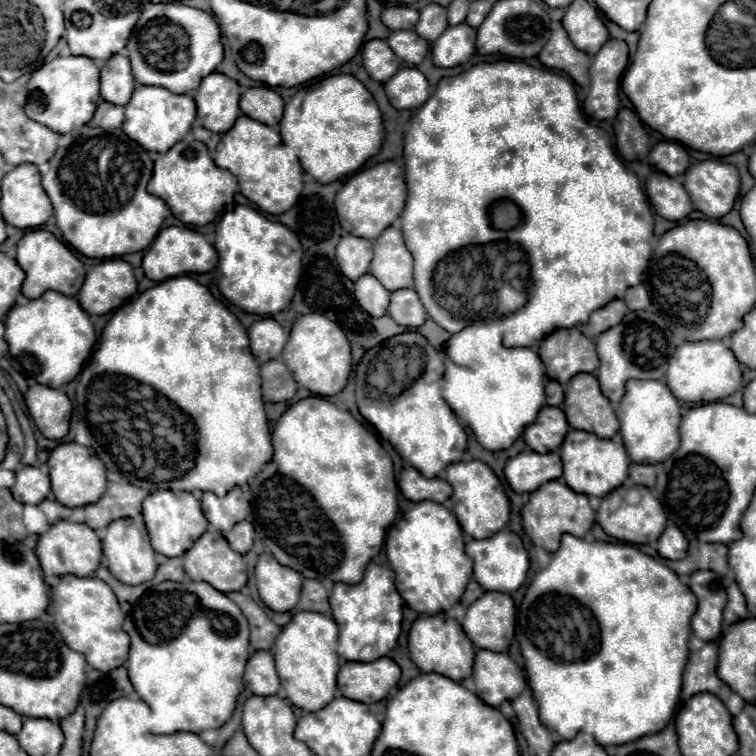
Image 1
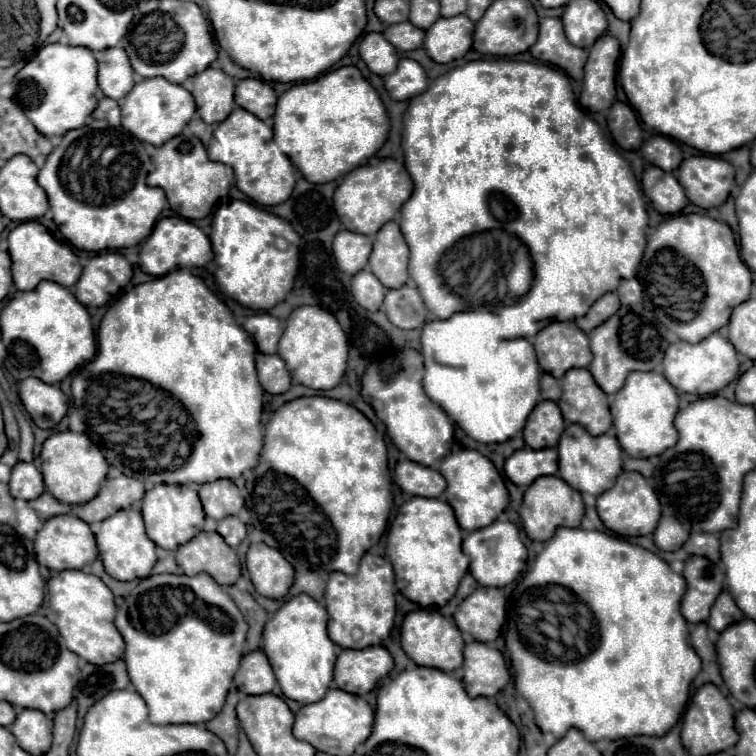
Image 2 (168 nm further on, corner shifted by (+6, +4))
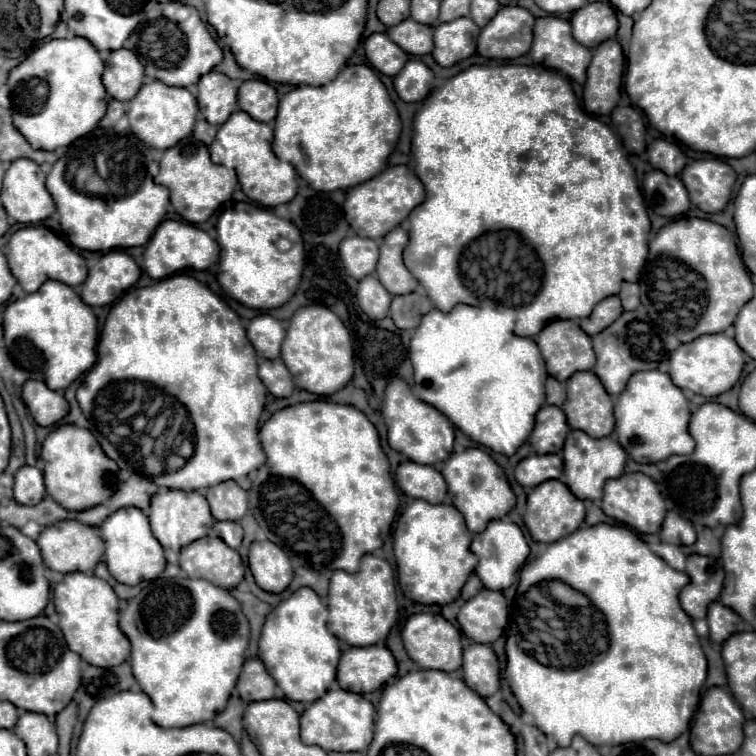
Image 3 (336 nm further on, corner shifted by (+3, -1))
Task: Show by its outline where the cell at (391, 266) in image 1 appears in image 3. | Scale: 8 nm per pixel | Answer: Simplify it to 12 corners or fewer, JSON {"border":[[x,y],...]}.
{"border":[[407,230],[381,240],[377,276],[387,292],[409,294],[419,282],[403,262]]}

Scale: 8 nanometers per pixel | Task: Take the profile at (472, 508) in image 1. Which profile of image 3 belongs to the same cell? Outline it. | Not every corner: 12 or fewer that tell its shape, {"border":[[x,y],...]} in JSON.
{"border":[[481,448],[445,460],[451,504],[473,534],[515,506]]}

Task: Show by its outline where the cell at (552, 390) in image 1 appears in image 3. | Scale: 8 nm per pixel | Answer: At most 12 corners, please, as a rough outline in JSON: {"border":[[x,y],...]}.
{"border":[[547,378],[547,404],[565,402],[565,384]]}

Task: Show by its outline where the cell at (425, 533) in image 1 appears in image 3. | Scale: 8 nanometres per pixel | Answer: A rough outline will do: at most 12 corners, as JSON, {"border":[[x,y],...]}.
{"border":[[413,500],[393,550],[403,594],[453,602],[477,566],[455,506]]}

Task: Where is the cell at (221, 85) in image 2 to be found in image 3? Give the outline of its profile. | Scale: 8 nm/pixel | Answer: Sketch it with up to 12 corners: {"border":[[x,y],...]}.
{"border":[[221,72],[197,84],[209,124],[221,126],[237,110],[241,80]]}

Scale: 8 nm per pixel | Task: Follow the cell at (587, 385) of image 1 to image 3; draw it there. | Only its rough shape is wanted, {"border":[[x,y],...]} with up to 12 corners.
{"border":[[593,372],[567,380],[571,428],[605,438],[613,400]]}

